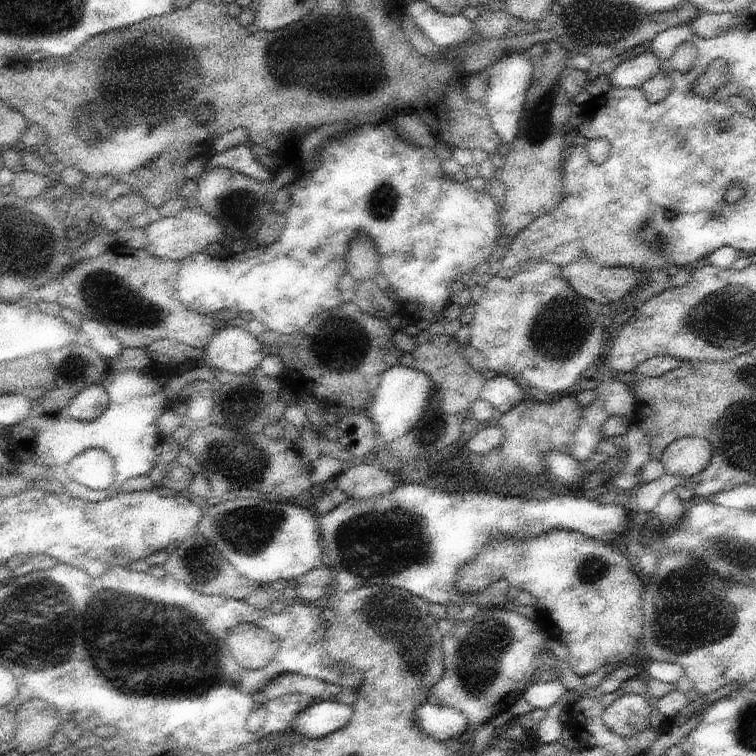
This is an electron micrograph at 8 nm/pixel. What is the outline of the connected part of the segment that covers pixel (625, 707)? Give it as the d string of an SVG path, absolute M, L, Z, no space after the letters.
M628 693L606 709L606 723L617 735L637 737L648 728L651 710L650 703L642 695Z

